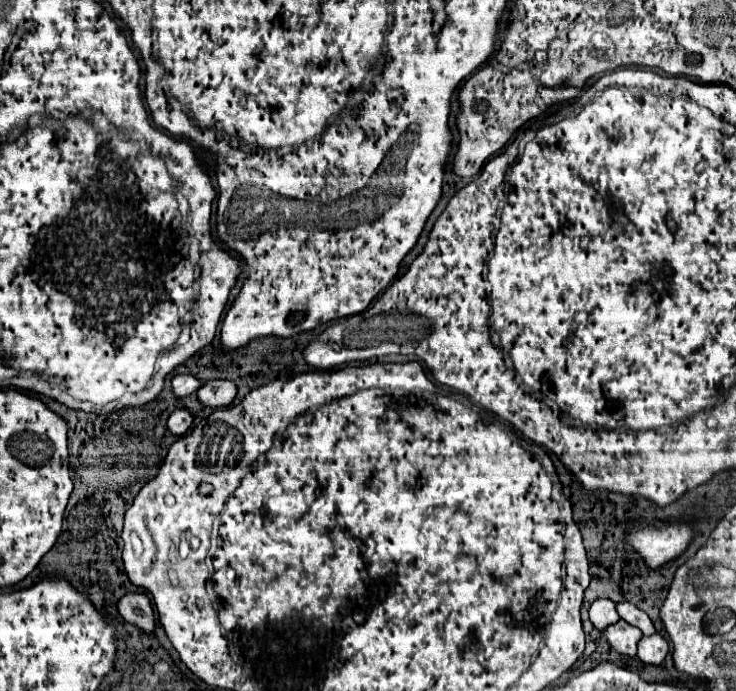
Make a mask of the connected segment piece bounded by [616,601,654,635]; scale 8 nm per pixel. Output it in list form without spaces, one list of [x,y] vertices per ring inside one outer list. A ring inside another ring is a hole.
[[[620,601],[620,603],[616,605],[616,609],[618,609],[618,615],[620,615],[624,621],[628,621],[628,623],[634,625],[634,627],[638,627],[644,635],[652,635],[652,633],[654,633],[654,625],[652,625],[650,617],[648,617],[644,611],[640,611],[634,603],[630,603],[630,601]]]

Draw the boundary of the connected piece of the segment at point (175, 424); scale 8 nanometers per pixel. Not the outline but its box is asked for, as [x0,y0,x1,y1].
[168,409,192,435]

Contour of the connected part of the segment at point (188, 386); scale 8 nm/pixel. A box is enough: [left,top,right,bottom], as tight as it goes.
[170,375,202,397]

